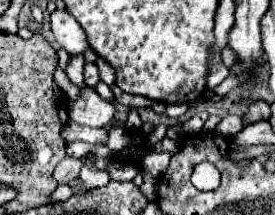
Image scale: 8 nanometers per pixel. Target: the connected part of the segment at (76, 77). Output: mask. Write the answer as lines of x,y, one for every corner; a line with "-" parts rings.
75,54
75,56
69,56
67,68
65,68
67,78
69,78
73,84
77,84
79,88
85,86
85,82
83,82
83,62
85,62
83,56
81,56
81,54

